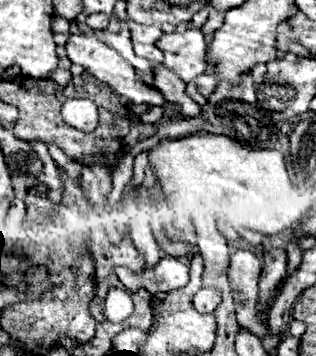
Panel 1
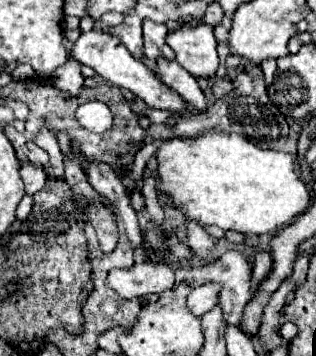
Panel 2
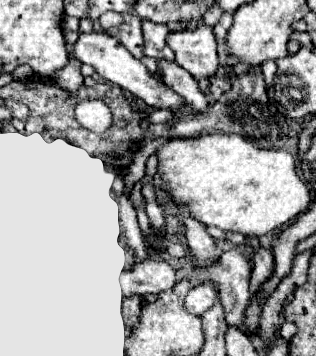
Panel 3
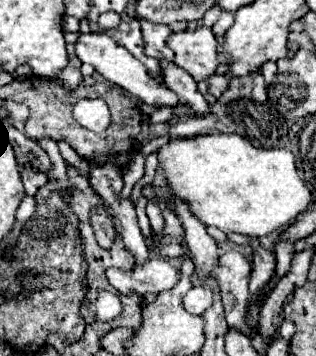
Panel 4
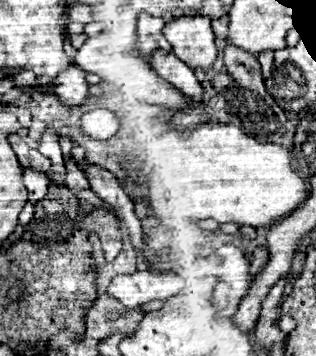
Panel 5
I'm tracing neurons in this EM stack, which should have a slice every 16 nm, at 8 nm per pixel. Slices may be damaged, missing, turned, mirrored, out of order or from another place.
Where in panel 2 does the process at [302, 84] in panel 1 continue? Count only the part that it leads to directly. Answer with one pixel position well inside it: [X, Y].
[303, 81]

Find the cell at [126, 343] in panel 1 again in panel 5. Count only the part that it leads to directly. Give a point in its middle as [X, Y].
[110, 347]

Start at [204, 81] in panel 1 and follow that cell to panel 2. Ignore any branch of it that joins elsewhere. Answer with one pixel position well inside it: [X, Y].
[221, 87]

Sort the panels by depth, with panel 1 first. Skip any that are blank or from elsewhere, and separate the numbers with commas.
1, 4, 3, 2, 5

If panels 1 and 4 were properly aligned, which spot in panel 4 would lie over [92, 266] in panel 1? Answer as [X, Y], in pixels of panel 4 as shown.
[82, 267]

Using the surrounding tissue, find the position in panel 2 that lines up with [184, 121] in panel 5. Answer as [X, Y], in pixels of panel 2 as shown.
[187, 128]

